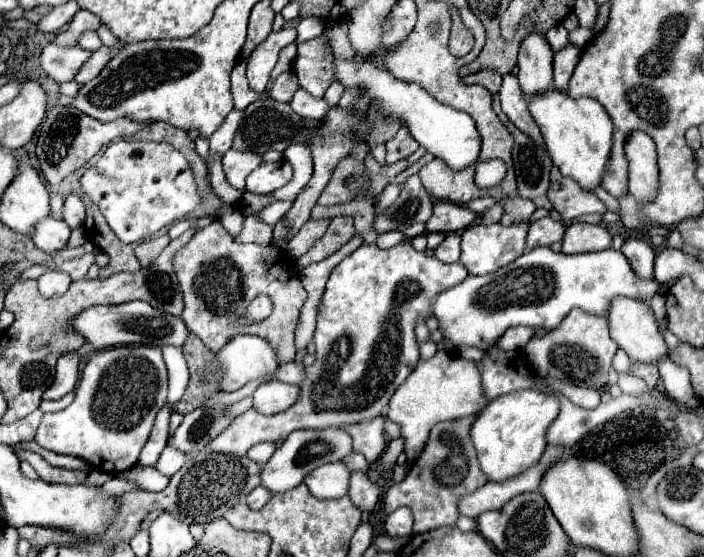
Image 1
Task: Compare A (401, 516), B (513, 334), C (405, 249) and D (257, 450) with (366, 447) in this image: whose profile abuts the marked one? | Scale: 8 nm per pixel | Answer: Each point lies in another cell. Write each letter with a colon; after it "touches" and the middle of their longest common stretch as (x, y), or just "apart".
A: apart
B: apart
C: touches (362, 421)
D: apart

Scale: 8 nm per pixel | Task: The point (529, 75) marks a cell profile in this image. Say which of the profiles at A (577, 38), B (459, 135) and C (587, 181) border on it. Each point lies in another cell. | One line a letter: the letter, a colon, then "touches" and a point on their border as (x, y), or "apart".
A: apart
B: apart
C: touches (540, 93)

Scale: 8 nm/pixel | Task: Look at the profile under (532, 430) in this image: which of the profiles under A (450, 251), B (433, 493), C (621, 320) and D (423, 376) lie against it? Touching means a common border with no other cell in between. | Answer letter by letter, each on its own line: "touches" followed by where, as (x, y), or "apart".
A: apart
B: touches (476, 451)
C: apart
D: touches (484, 407)

